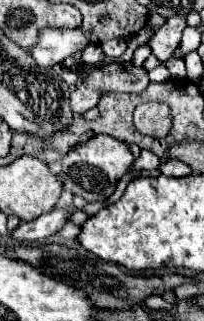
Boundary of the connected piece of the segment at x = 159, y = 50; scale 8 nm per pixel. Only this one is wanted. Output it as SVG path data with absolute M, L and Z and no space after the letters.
M173 16L167 18L167 22L155 32L155 36L147 42L147 46L153 50L153 54L159 60L167 60L171 58L171 54L175 52L175 48L181 42L181 32L187 28L187 20L185 16Z

